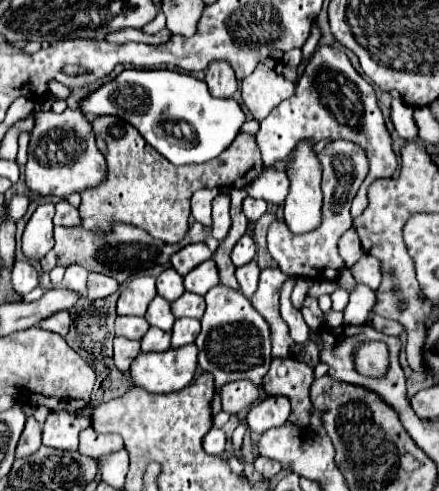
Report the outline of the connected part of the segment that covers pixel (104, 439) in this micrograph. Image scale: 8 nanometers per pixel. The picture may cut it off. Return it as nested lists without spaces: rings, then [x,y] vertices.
[[[92,427],[84,429],[80,433],[80,447],[78,447],[78,453],[82,455],[88,455],[88,457],[102,457],[102,455],[110,455],[118,449],[122,449],[122,437],[118,437],[116,433],[114,435],[100,435],[96,433]]]

